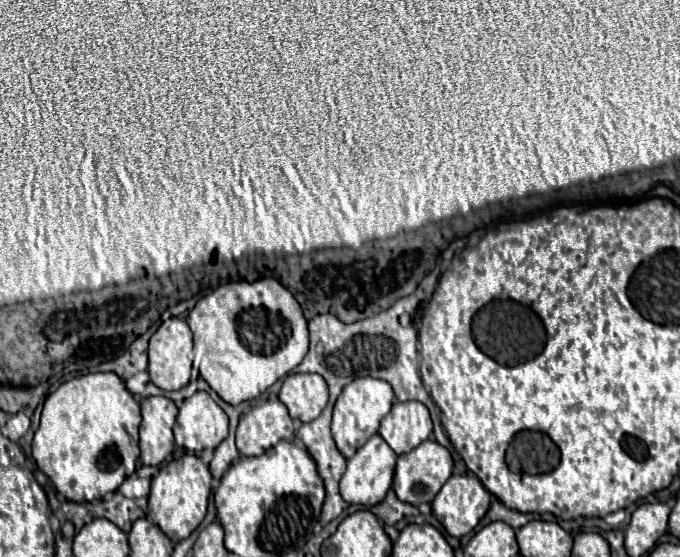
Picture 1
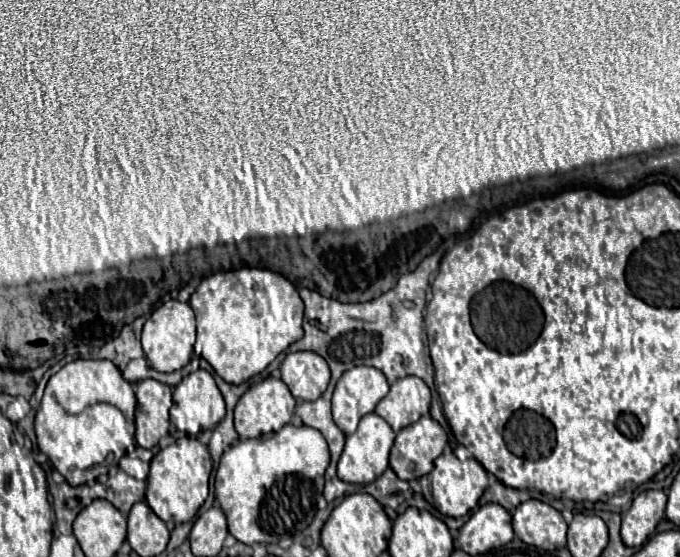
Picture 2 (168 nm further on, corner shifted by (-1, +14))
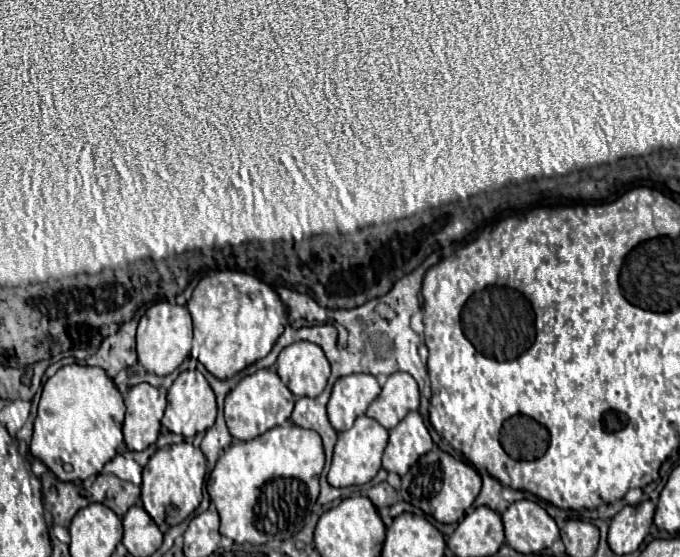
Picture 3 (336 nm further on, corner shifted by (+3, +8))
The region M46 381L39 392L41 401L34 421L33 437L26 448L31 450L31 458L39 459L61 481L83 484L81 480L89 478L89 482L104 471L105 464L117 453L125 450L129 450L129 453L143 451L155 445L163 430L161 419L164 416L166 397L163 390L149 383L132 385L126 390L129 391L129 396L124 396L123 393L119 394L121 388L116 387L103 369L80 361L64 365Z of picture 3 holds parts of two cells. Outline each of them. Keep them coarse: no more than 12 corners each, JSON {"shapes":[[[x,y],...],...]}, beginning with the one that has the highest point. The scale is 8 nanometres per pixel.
{"shapes":[[[80,361],[46,381],[26,448],[83,484],[125,452],[124,394]],[[149,383],[127,388],[125,450],[155,445],[166,397]]]}

